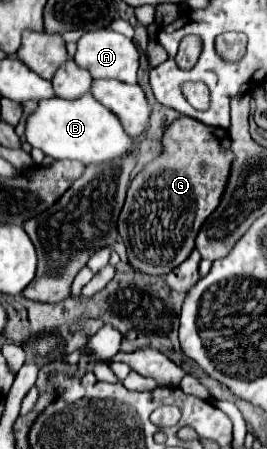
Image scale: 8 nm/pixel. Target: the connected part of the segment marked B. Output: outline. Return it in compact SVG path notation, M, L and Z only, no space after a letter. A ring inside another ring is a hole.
M91 93L79 99L43 99L25 121L25 139L53 159L77 159L85 165L105 163L133 149L133 139L123 131L119 119L107 111Z

